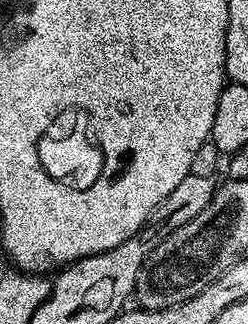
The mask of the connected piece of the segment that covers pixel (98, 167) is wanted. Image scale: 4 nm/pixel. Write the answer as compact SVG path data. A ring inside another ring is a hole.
M63 104L59 112L53 113L53 118L43 124L43 132L35 136L35 160L39 160L39 169L43 176L51 180L51 184L59 184L63 192L68 194L86 194L92 192L103 180L103 172L107 172L107 148L103 148L103 140L99 140L99 112L87 108L87 104Z

